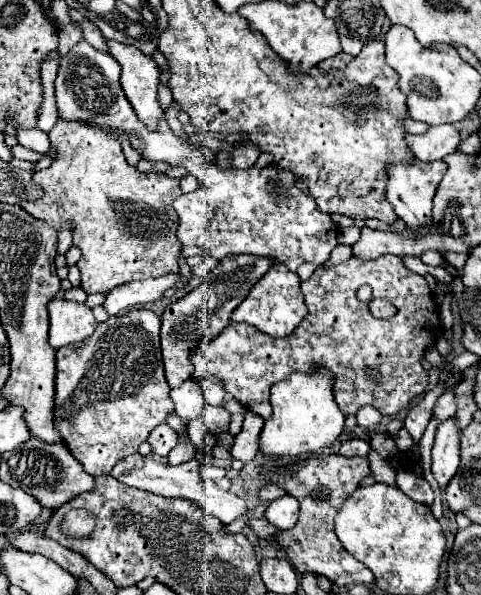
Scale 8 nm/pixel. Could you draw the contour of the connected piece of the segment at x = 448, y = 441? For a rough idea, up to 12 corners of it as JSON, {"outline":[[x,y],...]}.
{"outline":[[455,417],[439,427],[433,477],[447,487],[459,467]]}

